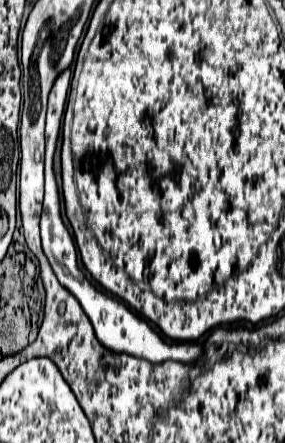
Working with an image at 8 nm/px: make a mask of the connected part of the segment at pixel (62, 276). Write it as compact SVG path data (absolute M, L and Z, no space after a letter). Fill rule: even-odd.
M61 71L59 79L55 79L53 89L49 93L49 105L47 105L47 127L45 127L45 201L43 201L43 213L41 213L41 241L43 241L43 251L59 279L59 283L71 291L77 301L81 303L83 311L87 313L89 321L93 323L95 329L95 337L99 339L99 343L107 349L111 349L113 353L127 353L139 359L147 359L151 363L163 363L163 361L179 361L179 363L195 363L203 357L203 345L199 343L175 343L175 341L167 341L161 339L161 335L157 331L153 331L149 327L147 321L143 321L141 317L137 317L127 305L123 305L121 301L109 297L107 293L101 293L91 279L79 269L77 265L77 249L73 243L71 233L67 231L63 219L61 219L61 207L59 207L59 191L57 191L57 183L55 183L55 175L53 175L53 153L55 153L55 145L57 145L57 137L59 137L59 129L61 129L61 119L63 119L63 111L65 111L65 99L67 99L67 89L71 83L71 71Z

